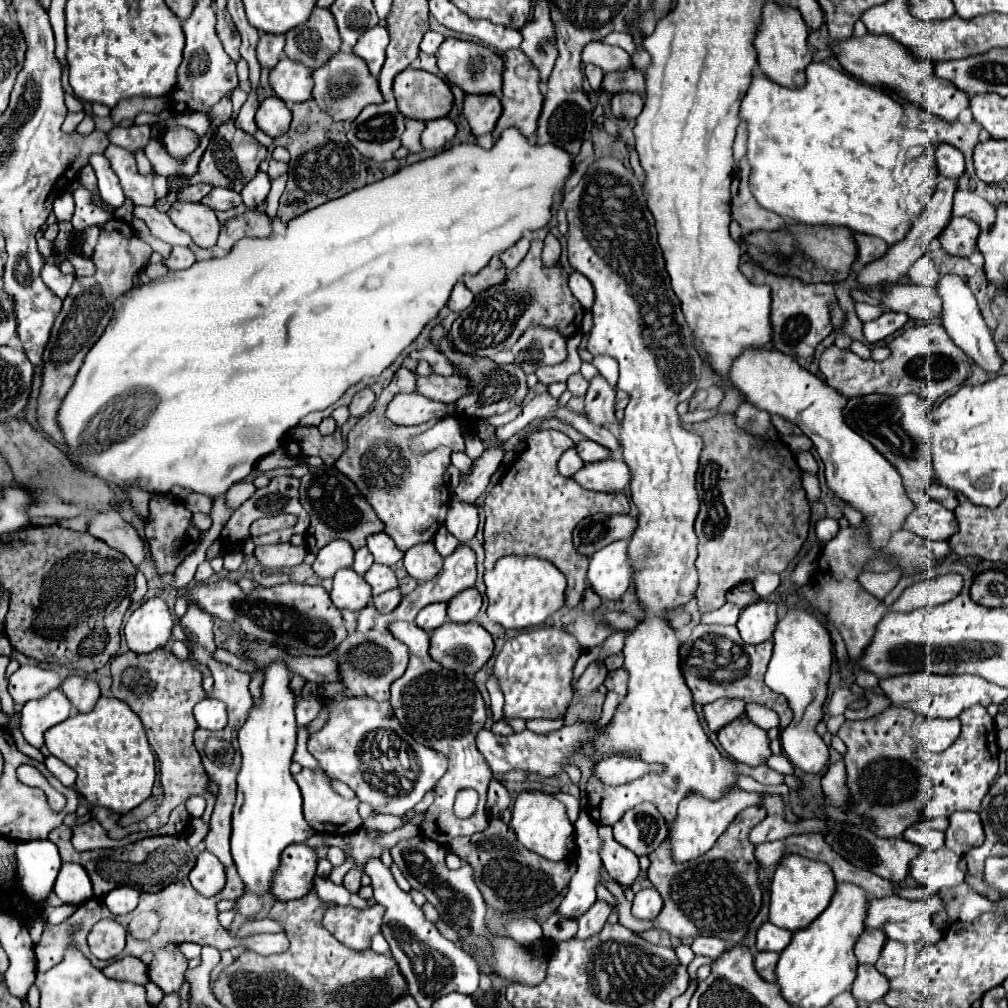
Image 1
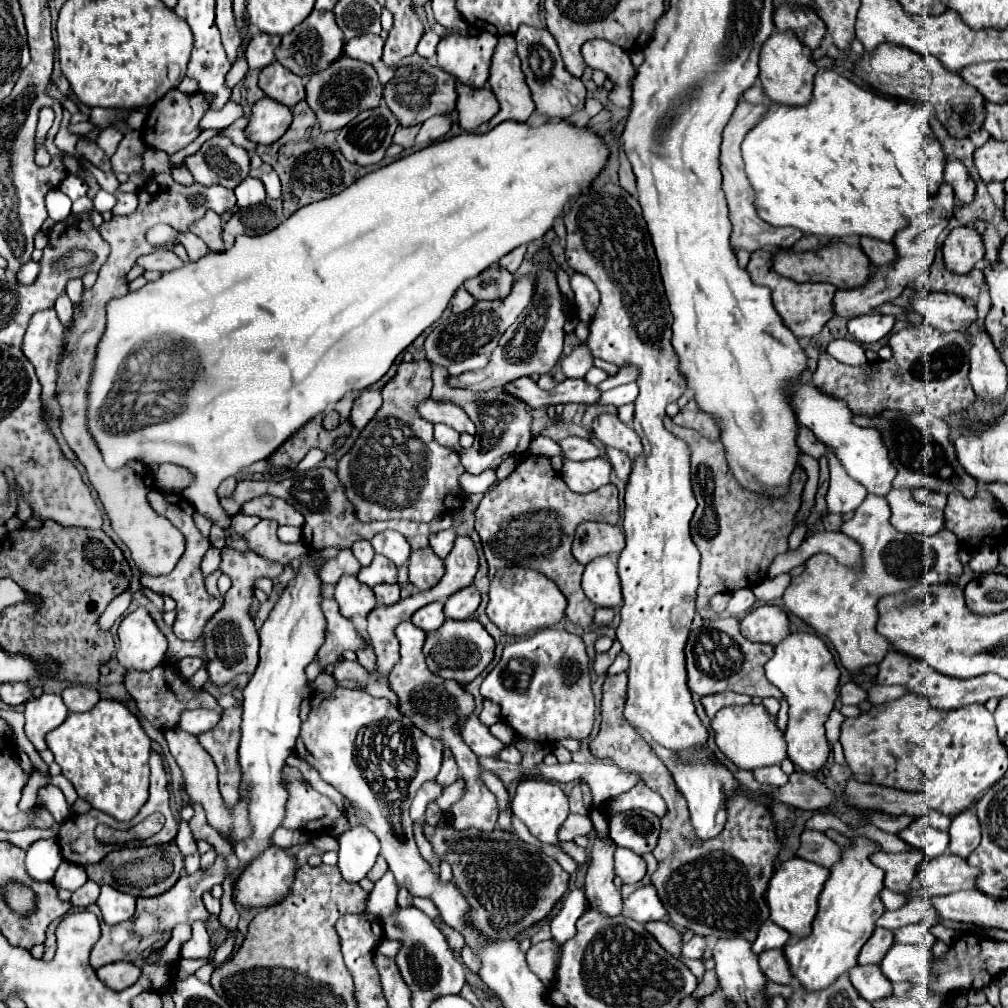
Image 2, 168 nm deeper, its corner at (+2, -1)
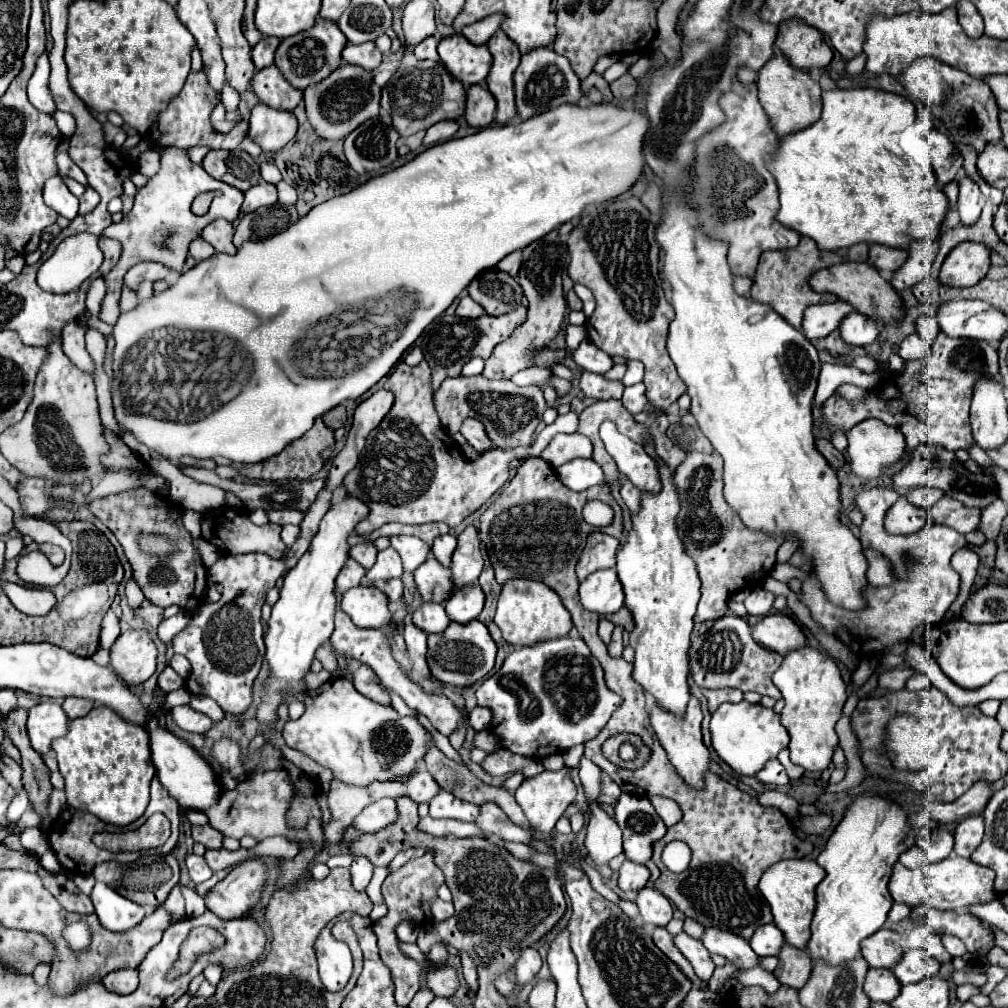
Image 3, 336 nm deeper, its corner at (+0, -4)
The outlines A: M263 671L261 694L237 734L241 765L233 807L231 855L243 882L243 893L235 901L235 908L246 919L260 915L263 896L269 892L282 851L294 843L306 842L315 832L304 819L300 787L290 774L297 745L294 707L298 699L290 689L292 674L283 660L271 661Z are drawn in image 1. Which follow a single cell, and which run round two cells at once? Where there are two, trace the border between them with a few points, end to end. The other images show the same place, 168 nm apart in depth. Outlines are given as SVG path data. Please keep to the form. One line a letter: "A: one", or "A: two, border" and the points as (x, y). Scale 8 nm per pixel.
A: one

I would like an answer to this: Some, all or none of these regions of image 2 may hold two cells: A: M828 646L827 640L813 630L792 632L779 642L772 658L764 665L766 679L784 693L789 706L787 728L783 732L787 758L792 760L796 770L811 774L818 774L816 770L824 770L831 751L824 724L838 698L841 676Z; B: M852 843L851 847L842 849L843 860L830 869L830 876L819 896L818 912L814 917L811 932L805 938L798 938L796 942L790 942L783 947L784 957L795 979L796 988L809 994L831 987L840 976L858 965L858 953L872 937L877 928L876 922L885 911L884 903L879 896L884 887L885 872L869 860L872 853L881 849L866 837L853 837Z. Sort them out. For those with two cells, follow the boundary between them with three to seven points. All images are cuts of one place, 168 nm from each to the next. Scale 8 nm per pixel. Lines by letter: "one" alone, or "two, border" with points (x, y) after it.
A: one
B: one

